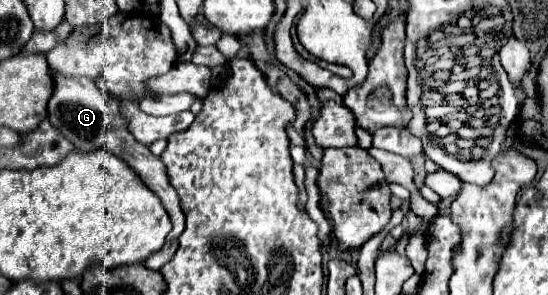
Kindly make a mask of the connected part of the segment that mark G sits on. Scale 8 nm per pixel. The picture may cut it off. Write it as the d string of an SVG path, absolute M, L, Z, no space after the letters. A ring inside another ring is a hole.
M51 71L51 75L53 75L53 95L47 105L51 125L55 125L79 151L95 151L97 147L105 147L105 149L113 151L115 155L119 155L125 163L129 163L137 171L137 175L143 179L143 183L159 195L161 203L165 205L167 213L171 215L173 229L169 231L169 235L165 239L165 247L161 247L161 251L155 251L153 255L149 255L149 259L145 259L145 263L143 263L145 267L159 271L175 255L175 251L179 247L179 235L183 233L183 227L185 227L185 215L179 205L179 195L167 179L163 161L159 157L155 157L149 147L145 147L133 135L129 135L129 131L125 129L125 123L119 115L117 97L113 97L105 89L101 89L97 83L93 83L85 77L65 77L65 75L57 75L55 71Z

